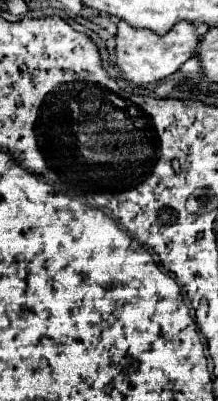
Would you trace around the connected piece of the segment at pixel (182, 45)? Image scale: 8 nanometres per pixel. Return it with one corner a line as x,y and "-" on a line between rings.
119,21
117,31
117,67
125,73
125,77
137,85
147,85
159,79
173,75
189,57
195,55
199,43
199,35
195,33
195,25
189,21
179,21
167,35
157,35
149,29
131,27
125,21

